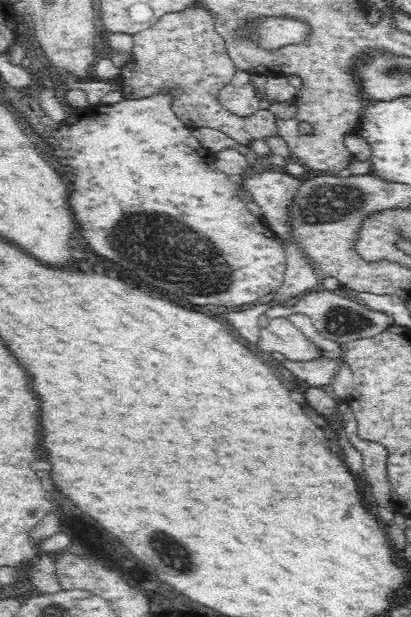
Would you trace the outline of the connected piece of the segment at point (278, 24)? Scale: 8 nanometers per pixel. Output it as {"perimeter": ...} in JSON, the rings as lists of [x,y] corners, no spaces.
{"perimeter":[[[291,18],[265,19],[261,27],[253,31],[253,36],[260,37],[260,45],[265,49],[280,48],[282,45],[293,44],[297,39],[306,39],[309,29],[301,23],[291,21]]]}

